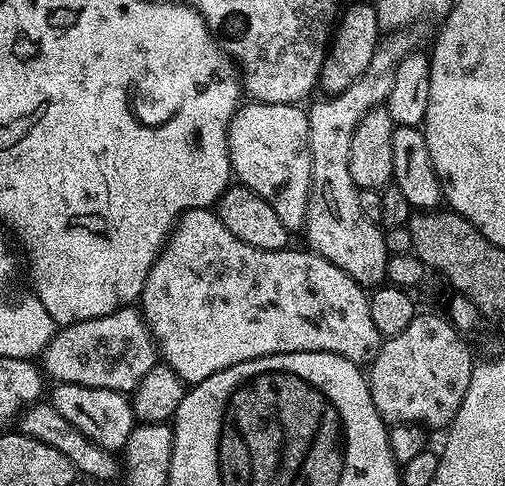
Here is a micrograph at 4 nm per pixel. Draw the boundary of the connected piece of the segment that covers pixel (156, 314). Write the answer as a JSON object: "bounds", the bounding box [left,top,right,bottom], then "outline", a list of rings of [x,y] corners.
{"bounds":[140,208,384,384],"outline":[[[210,208],[184,212],[182,217],[174,223],[174,232],[166,242],[162,255],[155,260],[152,272],[142,289],[140,309],[143,318],[146,319],[147,326],[150,327],[150,335],[158,343],[161,361],[165,365],[171,366],[182,377],[183,382],[187,384],[208,380],[208,376],[212,376],[224,368],[232,368],[232,364],[240,364],[253,358],[263,358],[269,354],[332,352],[359,364],[369,364],[374,361],[374,357],[378,354],[378,350],[384,341],[382,334],[376,332],[376,324],[372,321],[367,291],[354,282],[352,276],[348,276],[343,270],[336,268],[336,264],[332,264],[324,256],[315,254],[309,248],[303,248],[303,250],[293,250],[293,248],[261,250],[260,248],[252,248],[252,244],[244,244],[244,240],[232,236],[232,232],[228,232],[228,228],[224,228],[224,224],[218,219],[217,213]]]}

